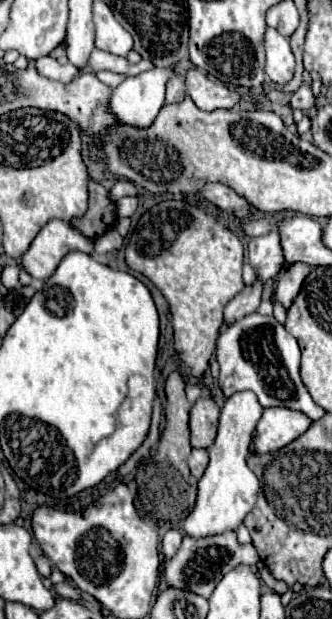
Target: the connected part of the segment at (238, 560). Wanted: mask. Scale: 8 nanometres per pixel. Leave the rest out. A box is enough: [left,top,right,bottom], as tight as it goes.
[163,531,260,597]

